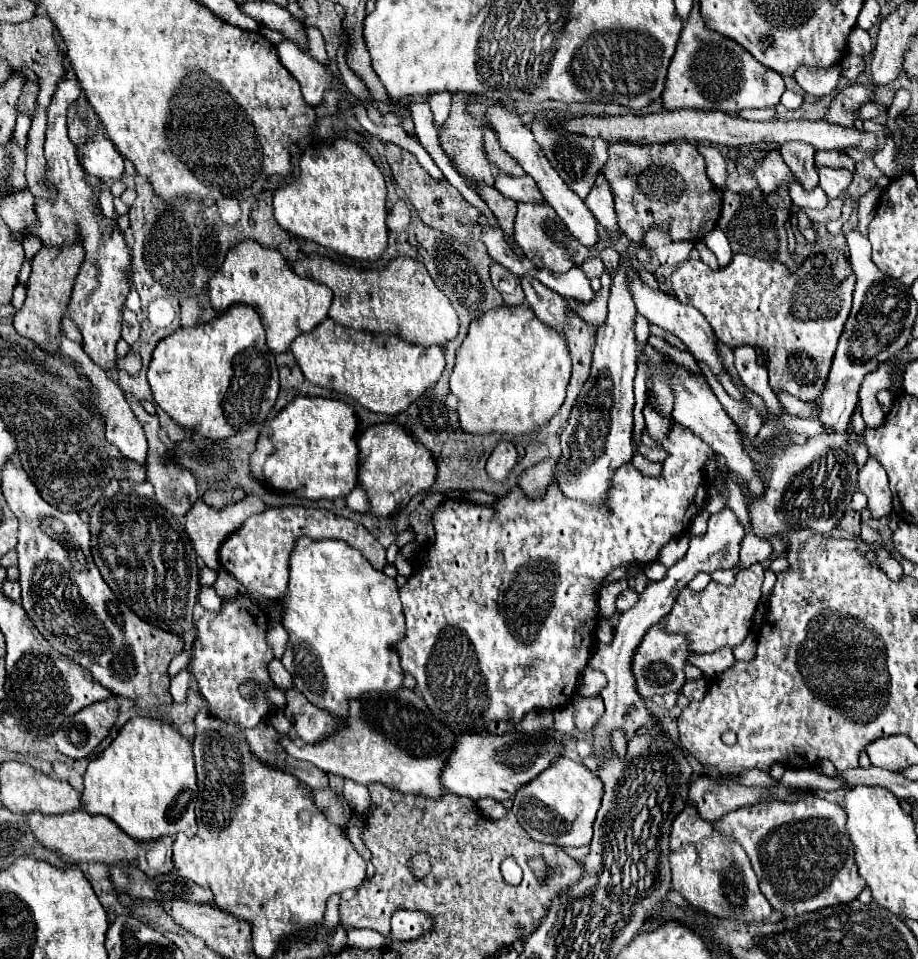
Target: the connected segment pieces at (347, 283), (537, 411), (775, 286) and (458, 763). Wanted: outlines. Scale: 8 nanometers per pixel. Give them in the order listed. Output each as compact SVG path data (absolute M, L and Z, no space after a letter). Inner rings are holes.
M305 257L293 265L293 271L301 277L327 285L333 291L333 305L329 317L343 327L365 333L395 333L403 341L411 341L423 347L445 345L459 333L459 317L447 299L429 277L423 263L415 259L393 259L385 269L365 271L351 265L343 265L323 257Z
M503 305L471 321L469 333L457 351L457 361L449 379L449 389L459 401L457 413L461 429L465 433L471 435L507 433L513 437L521 437L527 433L539 433L555 417L555 413L559 413L565 401L569 375L571 375L571 357L565 339L551 327L543 325L529 307Z
M737 253L727 267L711 271L703 261L687 259L671 275L677 299L699 309L711 323L717 339L735 349L751 345L769 357L769 385L775 393L789 393L801 401L817 401L831 359L851 309L855 275L839 253L811 255L799 273L789 275L785 265L759 261Z
M505 733L505 735L459 735L455 737L453 749L445 759L445 767L441 769L441 785L447 793L469 797L479 801L483 797L491 797L495 801L513 799L515 791L537 777L543 769L547 769L557 757L561 757L563 743L555 739L551 733L537 735L521 735L521 733Z

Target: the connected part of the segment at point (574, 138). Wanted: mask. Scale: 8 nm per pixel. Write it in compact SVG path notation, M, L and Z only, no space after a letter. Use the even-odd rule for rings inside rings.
M541 111L533 117L529 129L535 135L535 141L539 143L549 163L555 167L555 171L559 171L561 179L567 183L567 187L577 195L581 195L581 199L585 199L595 183L595 177L603 169L603 163L607 163L607 151L611 143L607 139L591 139L587 135L563 131L561 123L573 117L575 117L573 113L563 113L563 111Z

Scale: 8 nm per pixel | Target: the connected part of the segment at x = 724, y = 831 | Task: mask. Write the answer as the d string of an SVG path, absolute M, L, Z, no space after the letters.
M805 789L803 795L795 799L795 803L755 803L749 807L741 807L717 819L713 823L715 831L723 837L733 837L749 855L751 867L759 877L759 887L773 909L781 911L785 917L803 915L809 911L817 911L829 905L839 905L853 901L865 887L865 879L857 873L853 847L849 835L845 831L845 811L837 803L829 803Z

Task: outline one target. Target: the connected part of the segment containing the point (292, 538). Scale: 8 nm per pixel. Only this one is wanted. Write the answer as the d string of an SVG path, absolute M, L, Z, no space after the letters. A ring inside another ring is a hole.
M271 507L259 515L251 515L233 535L229 535L219 549L219 563L225 571L229 571L237 581L241 581L247 593L257 593L267 599L283 599L287 595L287 579L289 579L289 555L295 549L299 537L309 537L313 541L323 539L341 539L353 549L361 551L373 567L383 571L387 565L385 547L357 521L337 517L325 509L311 507Z

